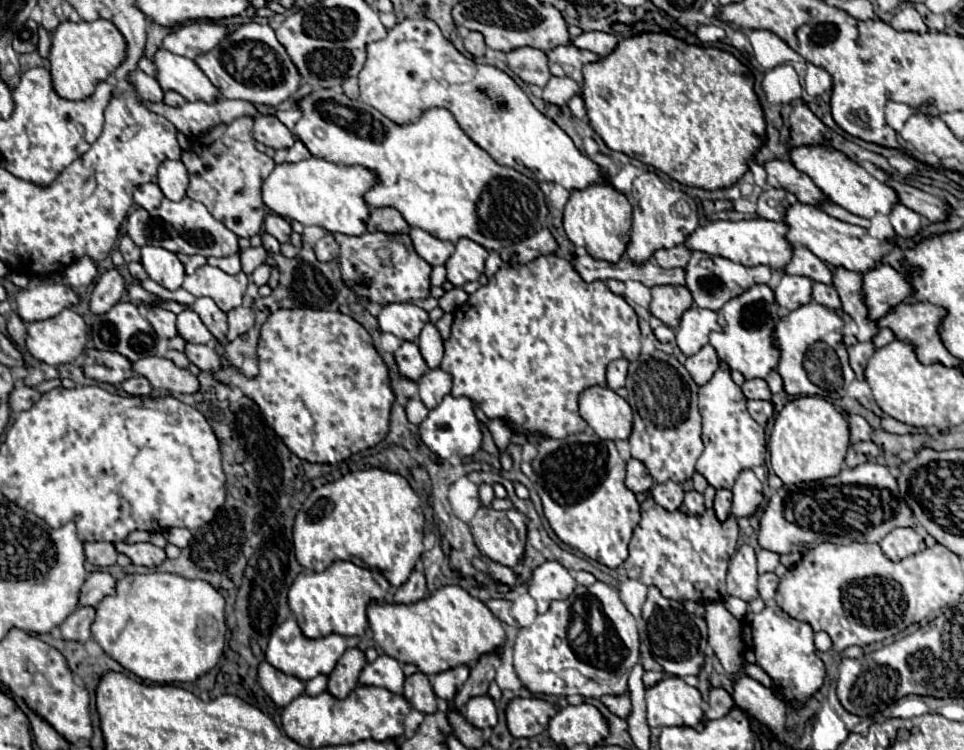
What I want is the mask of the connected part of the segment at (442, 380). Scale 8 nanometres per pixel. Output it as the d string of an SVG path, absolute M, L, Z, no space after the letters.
M441 368L429 370L423 374L417 382L419 386L419 398L425 404L425 408L435 408L449 392L451 392L451 376L443 372Z

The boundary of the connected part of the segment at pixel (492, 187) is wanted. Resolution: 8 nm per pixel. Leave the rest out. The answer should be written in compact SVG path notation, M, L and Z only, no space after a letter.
M313 90L301 100L299 108L303 118L295 124L293 132L303 140L313 156L335 164L361 164L371 168L379 174L381 182L365 194L367 204L373 208L397 208L411 226L417 226L439 240L455 244L459 238L469 238L489 252L499 252L515 242L531 238L545 226L549 210L539 184L517 170L491 162L491 156L483 148L475 146L467 134L463 134L453 114L445 108L427 110L419 122L411 126L397 126L375 108L363 104L361 100L351 100L339 90Z

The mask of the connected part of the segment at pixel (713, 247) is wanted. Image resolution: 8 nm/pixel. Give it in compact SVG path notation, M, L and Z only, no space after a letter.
M741 220L741 222L707 222L707 226L699 226L685 242L689 250L701 250L713 256L723 256L733 262L739 262L743 266L771 266L773 272L785 272L787 262L793 256L793 246L785 238L787 224L785 222L771 222L771 220Z

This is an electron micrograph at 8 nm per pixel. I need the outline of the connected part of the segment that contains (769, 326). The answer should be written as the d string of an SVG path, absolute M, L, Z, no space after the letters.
M767 284L751 286L751 290L745 290L743 294L739 294L739 298L731 298L731 302L727 302L727 306L723 306L723 310L719 310L717 314L721 332L711 332L709 336L709 344L715 348L717 356L725 360L731 370L739 370L745 380L765 378L773 394L781 392L783 380L775 372L779 362L779 348L773 344L773 330L775 322L781 318L781 308L775 302L773 290Z

